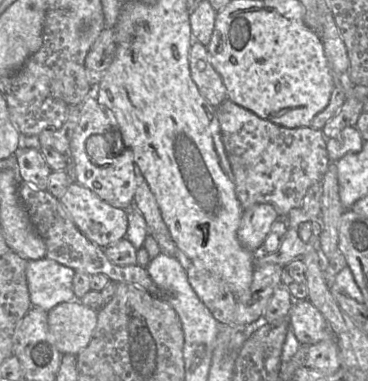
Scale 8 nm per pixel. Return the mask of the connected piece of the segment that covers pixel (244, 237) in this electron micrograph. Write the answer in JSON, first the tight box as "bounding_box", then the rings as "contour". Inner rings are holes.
{"bounding_box":[237,203,280,254],"contour":[[[268,203],[245,209],[237,232],[241,245],[254,254],[260,253],[273,223],[280,218],[276,208]]]}

